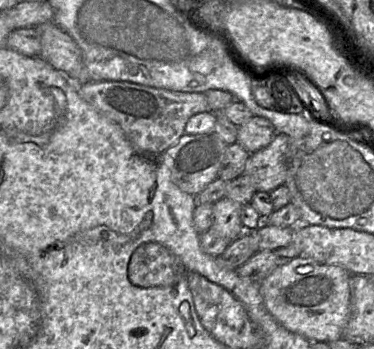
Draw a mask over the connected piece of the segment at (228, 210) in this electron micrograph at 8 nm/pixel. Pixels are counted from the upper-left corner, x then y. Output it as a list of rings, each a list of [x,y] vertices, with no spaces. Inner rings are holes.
[[[224,197],[213,204],[214,220],[210,229],[233,242],[245,231],[241,221],[242,204]]]

